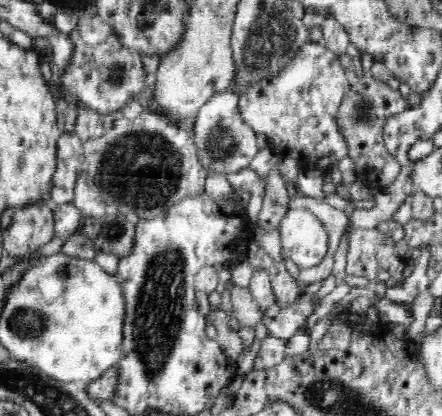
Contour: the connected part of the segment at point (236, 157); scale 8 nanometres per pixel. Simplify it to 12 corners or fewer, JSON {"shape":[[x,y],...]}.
{"shape":[[231,86],[201,107],[191,137],[205,173],[251,166],[257,135]]}

